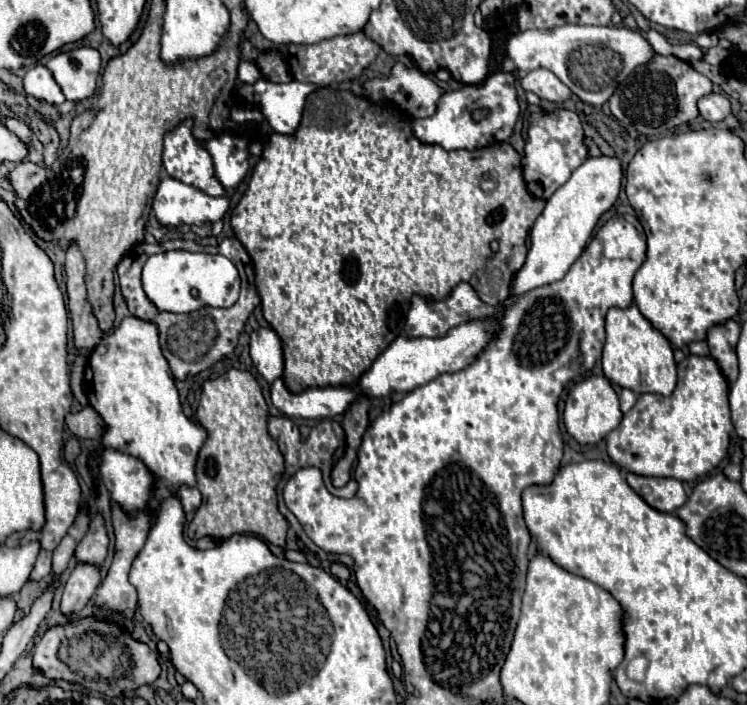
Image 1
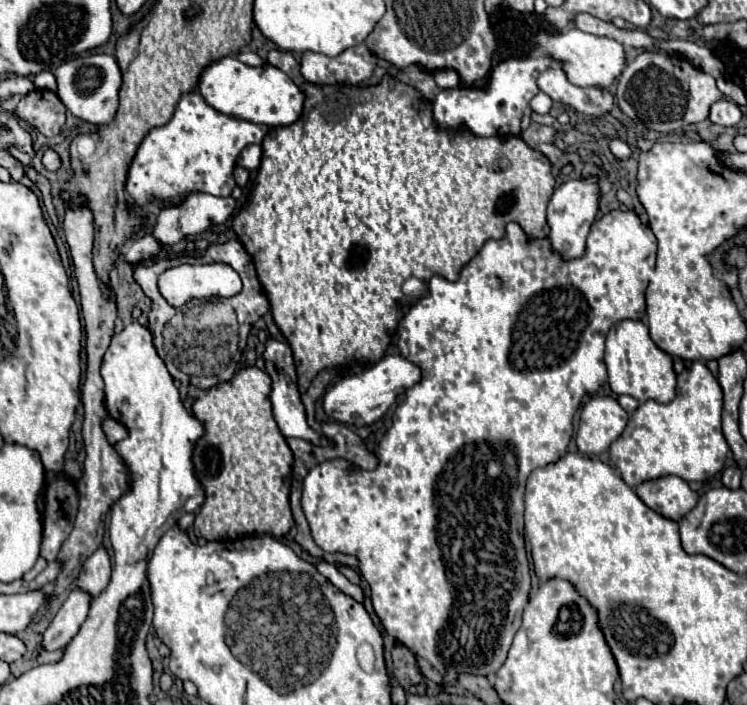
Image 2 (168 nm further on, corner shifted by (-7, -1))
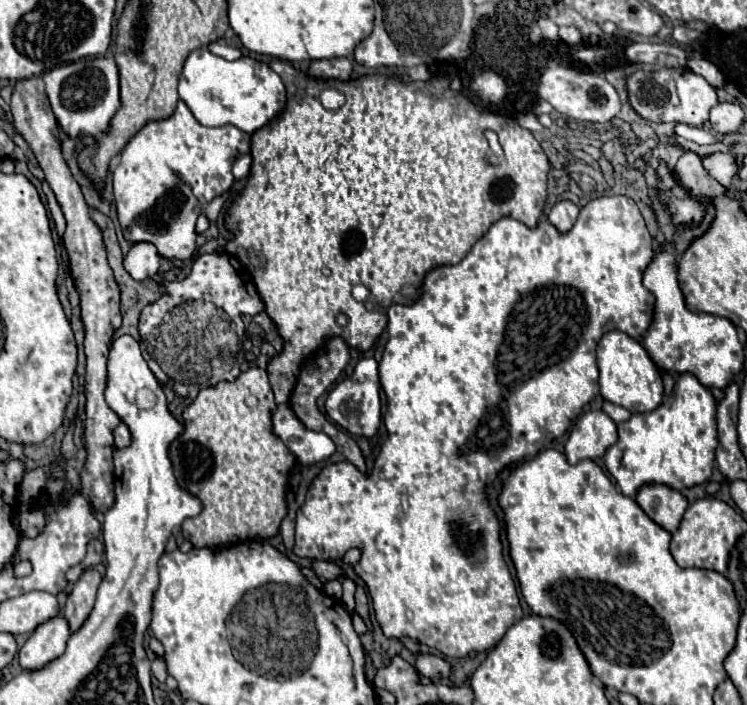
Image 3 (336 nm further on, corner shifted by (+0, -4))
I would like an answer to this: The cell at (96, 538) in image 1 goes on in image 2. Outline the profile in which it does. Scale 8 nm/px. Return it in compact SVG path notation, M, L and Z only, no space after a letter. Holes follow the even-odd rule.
M99 547L93 555L87 557L79 571L79 587L89 595L99 595L111 579L111 559L105 547Z

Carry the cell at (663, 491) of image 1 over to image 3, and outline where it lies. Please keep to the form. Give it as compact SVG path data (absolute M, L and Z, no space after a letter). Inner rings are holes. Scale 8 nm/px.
M658 484L644 486L636 494L636 502L658 526L668 532L676 532L676 526L680 526L680 518L688 506L680 492Z

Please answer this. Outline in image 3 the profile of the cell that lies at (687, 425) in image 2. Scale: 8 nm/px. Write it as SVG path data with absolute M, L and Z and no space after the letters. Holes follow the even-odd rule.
M680 374L678 382L674 384L674 394L666 400L666 404L662 404L662 410L632 414L630 420L618 424L618 442L606 450L604 462L612 478L618 482L622 494L634 498L636 492L646 484L666 484L668 488L680 490L706 482L712 474L716 446L716 402L710 390L704 388L692 374Z

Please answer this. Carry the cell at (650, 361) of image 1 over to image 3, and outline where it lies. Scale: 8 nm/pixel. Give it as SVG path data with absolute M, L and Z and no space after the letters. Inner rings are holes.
M608 332L598 344L600 394L604 400L624 406L632 414L652 412L662 402L662 378L644 346L624 332Z

